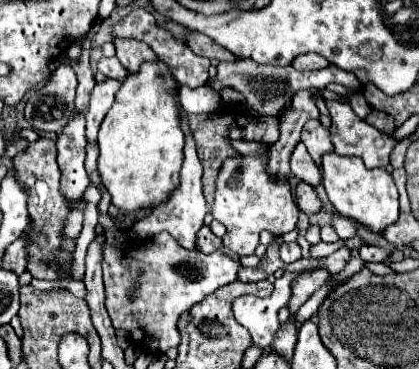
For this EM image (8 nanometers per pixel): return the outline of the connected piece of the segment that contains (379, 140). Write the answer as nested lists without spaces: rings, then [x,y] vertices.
[[[326,100],[332,118],[330,134],[334,150],[340,156],[358,156],[368,168],[386,168],[396,140],[360,120],[348,104]]]

